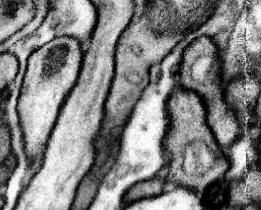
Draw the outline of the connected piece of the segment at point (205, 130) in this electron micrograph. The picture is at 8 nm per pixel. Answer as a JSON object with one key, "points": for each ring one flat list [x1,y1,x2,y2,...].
{"points":[[177,88,173,92,173,96,169,98,167,102,167,110,169,110,169,132,165,136,165,142,163,142,163,148,165,148,165,158,167,158,167,182,173,182,177,186,183,186,183,188,189,188,193,192,203,192,207,190,211,184,215,184,223,174,225,170,229,168,227,160,223,154,217,154,217,160,213,164,213,168,209,168,207,172,203,174,189,174,185,168,183,168,183,156,185,156,185,150,189,144,197,144,197,142,203,142,209,146,209,150,217,150,217,144,215,144,215,138,209,130,209,126,205,124,205,106,201,102,201,98,195,94,195,92,187,92,183,88]]}

